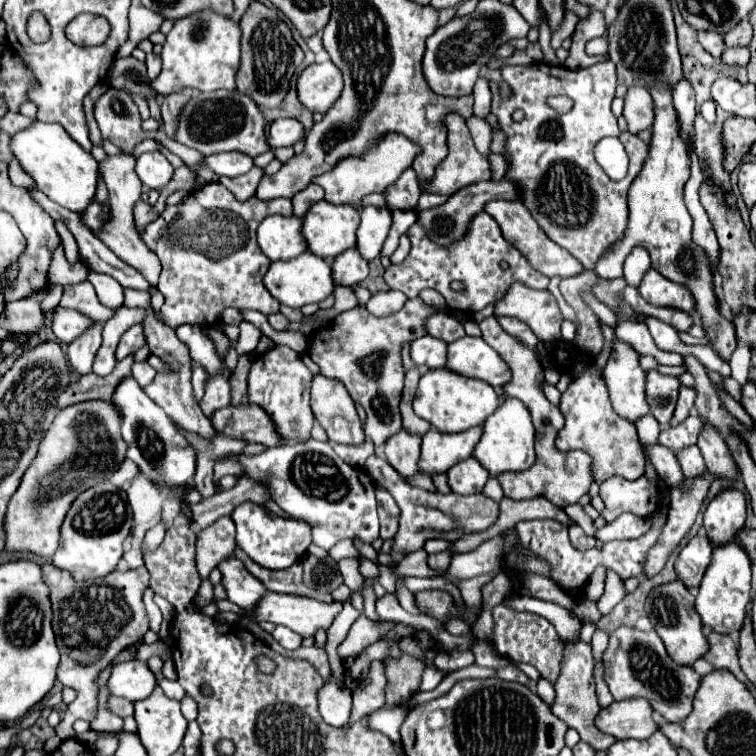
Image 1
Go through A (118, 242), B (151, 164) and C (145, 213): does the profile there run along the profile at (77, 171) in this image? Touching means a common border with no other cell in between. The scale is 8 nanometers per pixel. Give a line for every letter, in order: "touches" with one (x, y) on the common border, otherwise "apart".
A: touches (98, 168)
B: apart
C: apart

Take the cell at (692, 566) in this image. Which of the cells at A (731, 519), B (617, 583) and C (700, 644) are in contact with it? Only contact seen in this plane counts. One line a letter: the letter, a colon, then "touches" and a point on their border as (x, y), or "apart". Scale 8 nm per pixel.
A: touches (708, 538)
B: apart
C: touches (682, 582)

